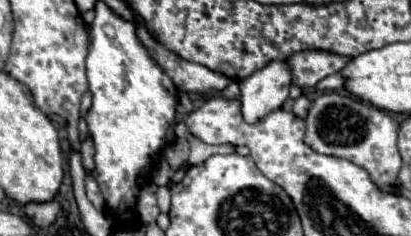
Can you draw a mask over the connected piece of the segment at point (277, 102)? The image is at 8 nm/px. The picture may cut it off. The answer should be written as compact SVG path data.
M271 60L267 66L239 82L243 118L253 124L283 106L291 88L291 66L287 60Z

